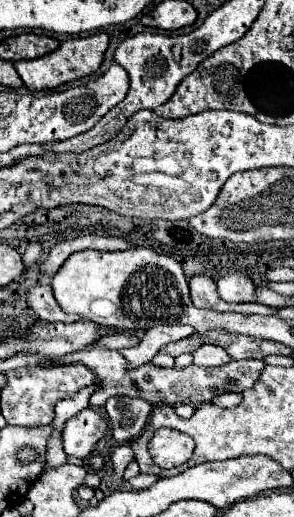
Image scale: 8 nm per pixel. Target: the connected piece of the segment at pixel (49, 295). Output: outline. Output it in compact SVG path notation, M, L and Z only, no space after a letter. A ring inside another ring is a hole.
M37 285L29 291L27 297L29 307L39 315L41 321L63 321L63 323L73 323L79 321L79 315L67 315L55 301L53 291L49 285Z

